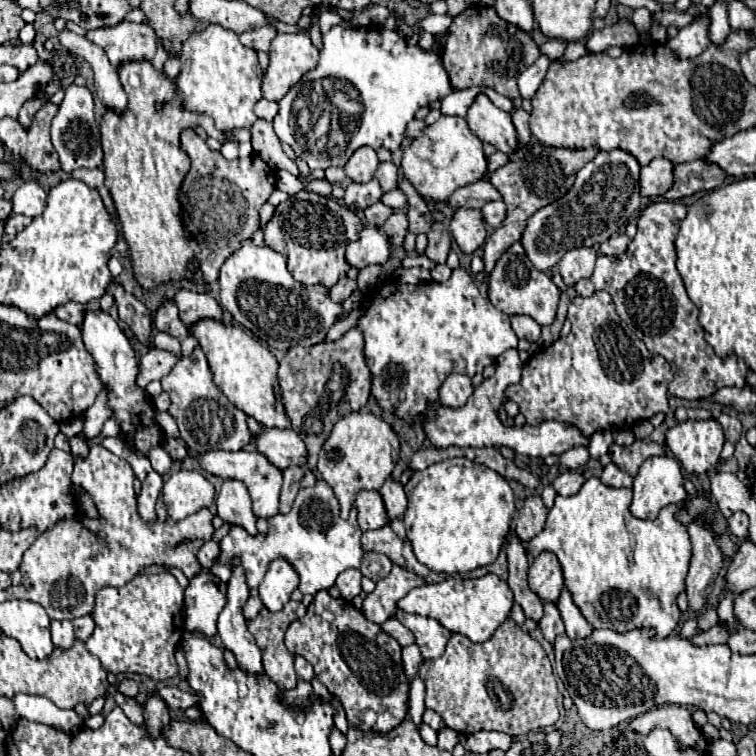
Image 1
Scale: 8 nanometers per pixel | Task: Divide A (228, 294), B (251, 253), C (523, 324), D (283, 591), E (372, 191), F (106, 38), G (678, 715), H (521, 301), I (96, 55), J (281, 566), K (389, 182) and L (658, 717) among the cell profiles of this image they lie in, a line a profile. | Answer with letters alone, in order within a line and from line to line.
A B
C
D J
E
F
G L
H
I
K

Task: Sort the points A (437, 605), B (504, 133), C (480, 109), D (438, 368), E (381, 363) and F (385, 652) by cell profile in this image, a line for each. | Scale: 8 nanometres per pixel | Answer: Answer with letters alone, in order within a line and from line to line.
A
B C
D E
F

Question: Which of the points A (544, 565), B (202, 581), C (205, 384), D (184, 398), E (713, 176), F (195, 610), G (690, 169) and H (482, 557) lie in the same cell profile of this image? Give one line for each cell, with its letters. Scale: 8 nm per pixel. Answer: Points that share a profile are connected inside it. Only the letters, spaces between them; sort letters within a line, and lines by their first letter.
A
B F
C D
E G
H

